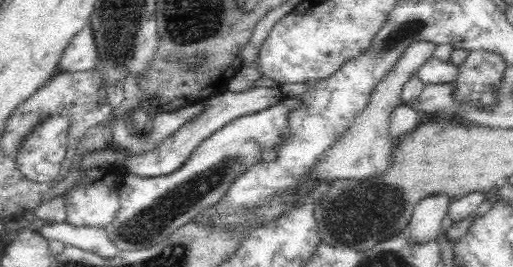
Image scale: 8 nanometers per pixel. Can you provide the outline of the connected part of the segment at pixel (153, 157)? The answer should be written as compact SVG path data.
M254 87L250 91L244 93L222 93L218 97L210 97L204 101L206 111L202 115L198 115L192 123L180 127L172 137L168 137L164 141L162 147L152 149L152 151L144 151L140 155L128 155L126 157L126 169L130 171L130 175L142 175L142 177L166 177L176 173L178 169L182 169L192 153L198 149L198 145L204 139L210 139L210 135L214 135L218 129L226 127L228 123L232 123L234 119L240 119L244 115L254 115L258 111L266 111L268 107L278 105L286 95L282 93L282 87Z

